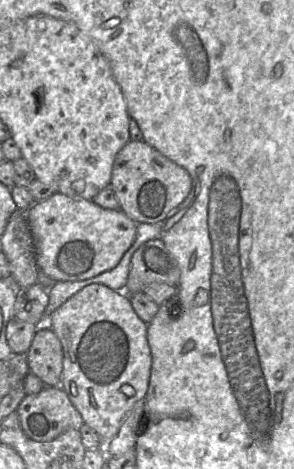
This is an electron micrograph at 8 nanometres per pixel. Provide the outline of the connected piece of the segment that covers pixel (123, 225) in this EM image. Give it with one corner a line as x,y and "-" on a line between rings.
57,192
45,200
34,202
26,217
34,239
37,266
40,273
53,282
86,280
113,269
133,244
137,231
137,223
121,209
105,209
92,200
74,199

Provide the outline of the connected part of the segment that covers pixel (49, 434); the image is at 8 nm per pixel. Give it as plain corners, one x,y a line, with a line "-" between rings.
46,386
40,392
25,395
16,410
22,430
34,441
49,442
69,429
79,430
84,420
60,386

